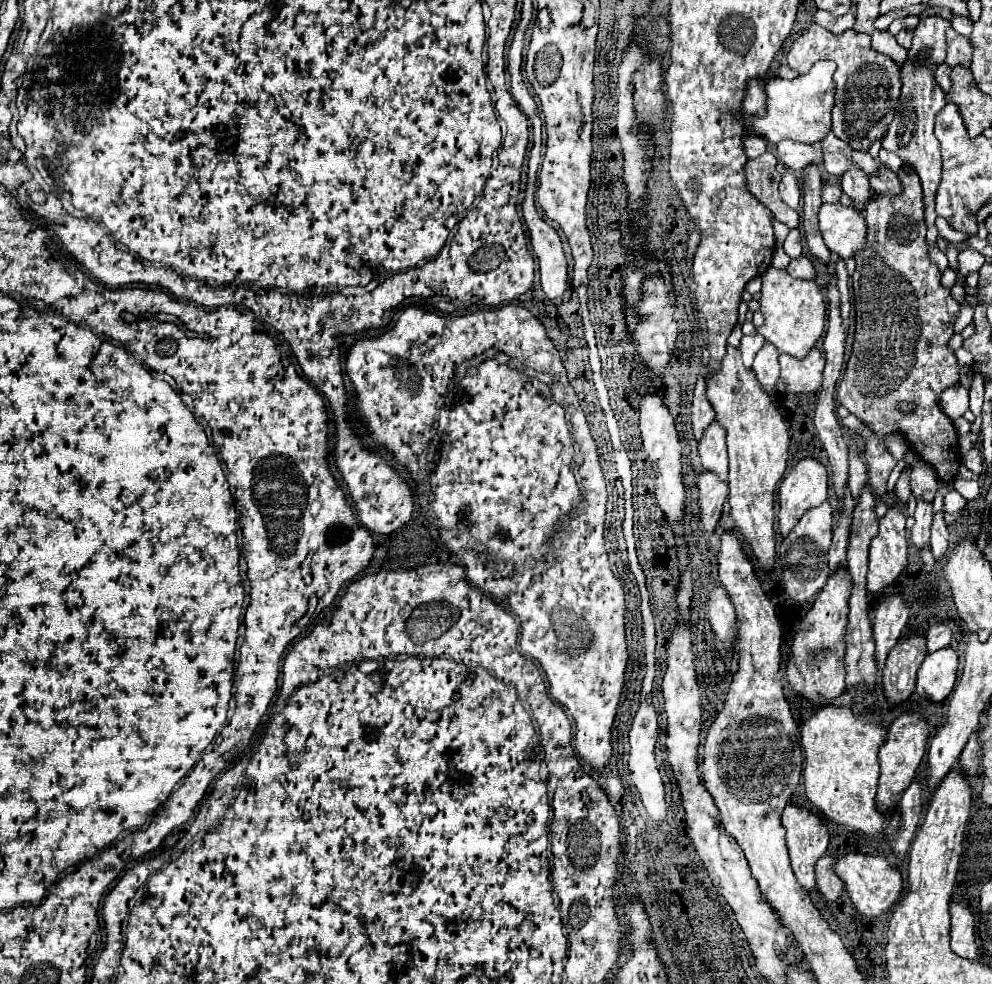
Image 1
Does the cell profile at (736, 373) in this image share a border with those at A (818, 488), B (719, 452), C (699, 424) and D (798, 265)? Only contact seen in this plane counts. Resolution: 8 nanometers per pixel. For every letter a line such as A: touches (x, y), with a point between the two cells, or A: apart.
A: touches (776, 499)
B: touches (726, 448)
C: touches (706, 398)
D: apart

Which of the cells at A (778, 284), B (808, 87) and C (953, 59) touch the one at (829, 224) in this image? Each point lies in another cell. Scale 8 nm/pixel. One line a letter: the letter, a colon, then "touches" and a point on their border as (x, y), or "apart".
A: apart
B: apart
C: apart

